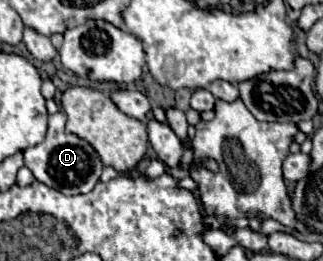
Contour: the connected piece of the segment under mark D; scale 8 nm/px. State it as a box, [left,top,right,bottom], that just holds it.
[23,112,103,194]

